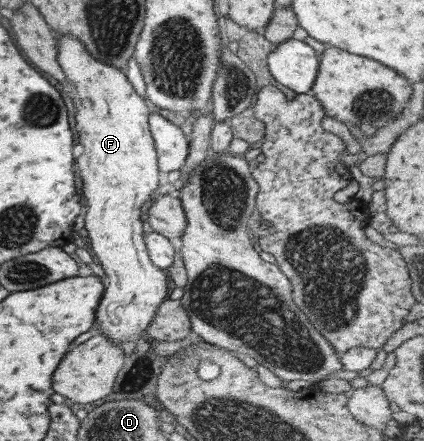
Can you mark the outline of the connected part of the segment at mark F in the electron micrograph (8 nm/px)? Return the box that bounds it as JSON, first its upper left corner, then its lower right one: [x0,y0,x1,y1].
[56,35,168,343]

